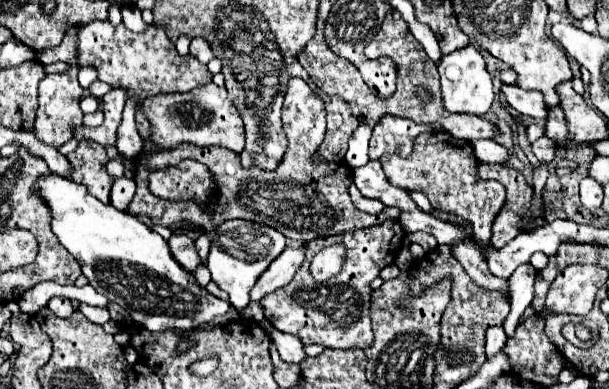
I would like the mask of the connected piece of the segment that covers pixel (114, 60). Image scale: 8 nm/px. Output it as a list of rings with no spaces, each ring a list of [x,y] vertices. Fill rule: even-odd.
[[[91,21],[87,25],[81,25],[77,31],[77,65],[79,67],[95,67],[97,77],[105,83],[109,83],[113,89],[125,89],[127,99],[135,97],[135,121],[137,131],[143,139],[143,152],[162,151],[151,139],[151,123],[145,117],[141,103],[147,97],[159,95],[159,93],[177,93],[177,91],[189,91],[199,85],[205,85],[211,81],[211,73],[205,63],[197,61],[195,57],[181,57],[175,49],[175,43],[169,41],[163,29],[157,25],[147,25],[143,33],[129,31],[123,23],[111,25],[109,21]]]

